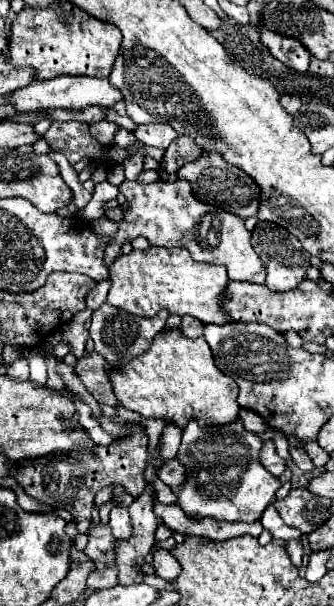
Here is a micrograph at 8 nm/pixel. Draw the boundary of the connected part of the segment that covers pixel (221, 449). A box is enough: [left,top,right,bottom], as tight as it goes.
[174,419,282,523]

